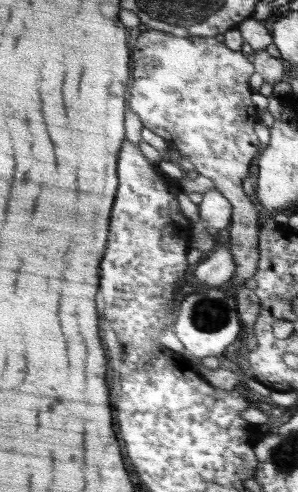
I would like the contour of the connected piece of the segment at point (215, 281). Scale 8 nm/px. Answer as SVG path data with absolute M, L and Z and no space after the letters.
M219 247L209 257L204 257L196 264L195 281L204 282L211 287L226 287L235 274L235 261L229 248Z

